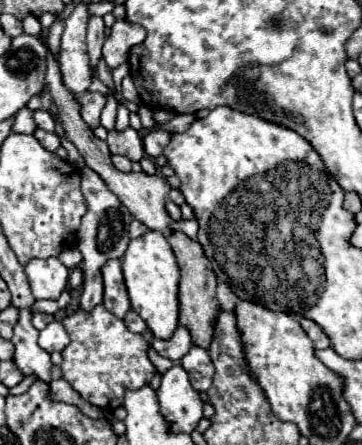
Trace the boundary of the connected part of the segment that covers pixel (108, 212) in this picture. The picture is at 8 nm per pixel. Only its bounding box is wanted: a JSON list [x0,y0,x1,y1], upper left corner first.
[77,166,133,312]

